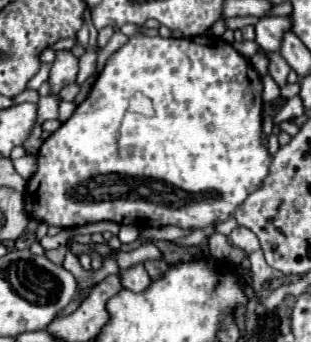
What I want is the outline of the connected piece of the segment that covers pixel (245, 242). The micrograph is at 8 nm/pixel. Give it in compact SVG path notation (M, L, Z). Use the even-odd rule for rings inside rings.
M235 227L235 229L231 231L229 239L231 239L231 243L233 243L237 249L245 251L247 255L259 251L259 241L257 241L255 233L249 231L249 229L245 229L245 227Z

